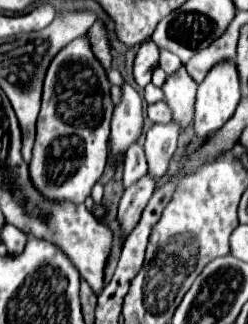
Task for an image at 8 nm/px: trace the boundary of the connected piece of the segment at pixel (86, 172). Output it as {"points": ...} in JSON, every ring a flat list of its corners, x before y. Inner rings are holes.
{"points":[[85,35,61,49,49,65,43,87,43,105,37,119,33,159,29,163,31,183,45,199,79,205,103,175,107,165,109,121,115,107,109,87,105,69,93,59]]}

